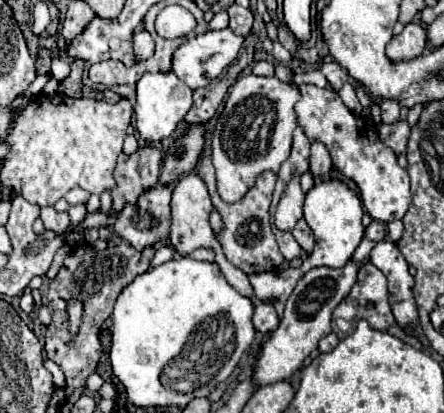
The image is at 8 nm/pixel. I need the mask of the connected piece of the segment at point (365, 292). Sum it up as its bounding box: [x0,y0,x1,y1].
[332,262,396,332]

